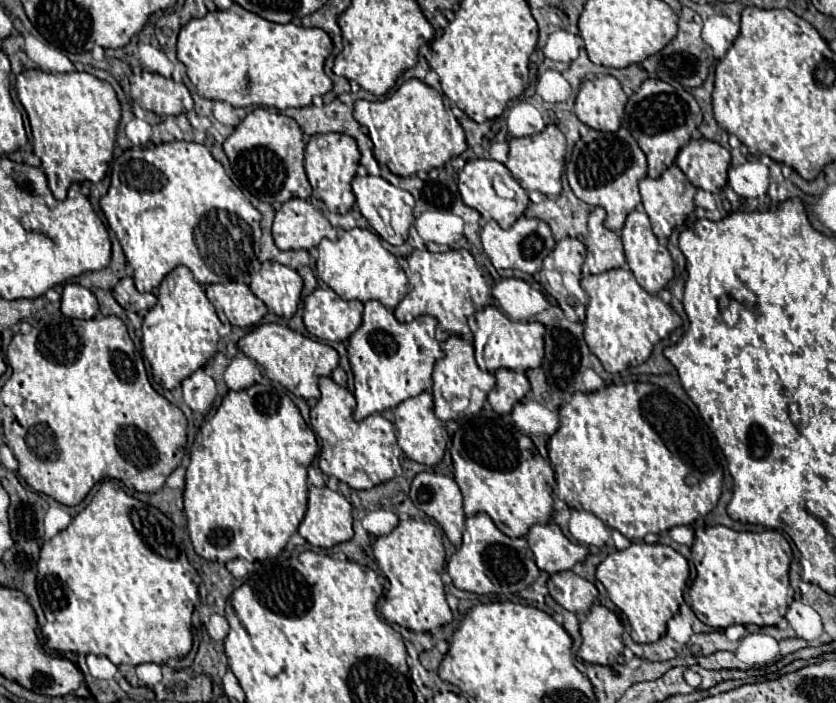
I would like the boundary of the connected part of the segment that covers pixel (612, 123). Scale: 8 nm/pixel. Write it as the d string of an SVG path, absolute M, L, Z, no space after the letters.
M613 76L585 80L575 98L575 116L593 130L617 132L625 112L627 96Z

